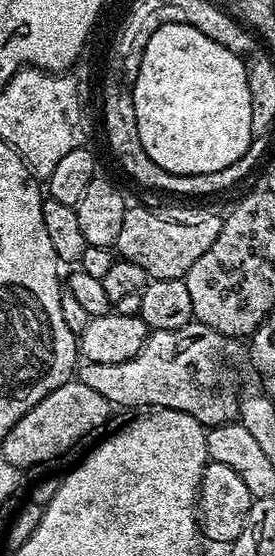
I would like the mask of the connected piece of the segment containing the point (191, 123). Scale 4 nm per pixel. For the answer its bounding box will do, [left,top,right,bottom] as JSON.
[129,24,253,178]

